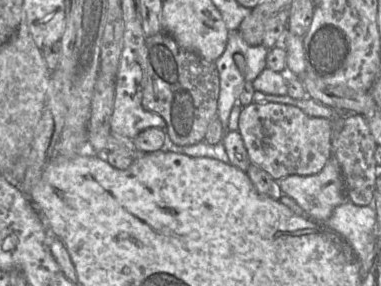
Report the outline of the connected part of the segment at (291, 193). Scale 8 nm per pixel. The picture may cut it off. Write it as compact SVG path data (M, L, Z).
M333 155L318 174L289 175L279 185L283 195L294 199L316 222L326 221L337 206L348 201L341 168Z

